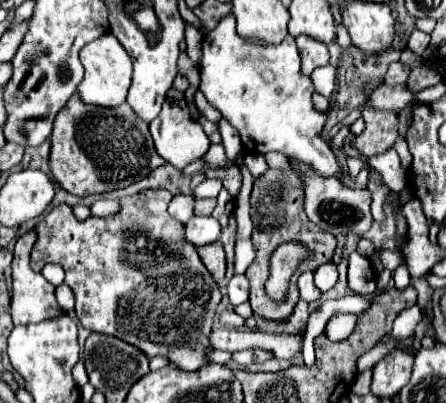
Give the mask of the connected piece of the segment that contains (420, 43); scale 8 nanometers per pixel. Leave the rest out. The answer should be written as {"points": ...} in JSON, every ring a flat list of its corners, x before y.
{"points":[[414,29,412,35,410,35,410,41,408,41,408,47,410,47,416,55,422,55,424,49,428,47,428,43,430,43,430,35,424,33,424,31]]}

